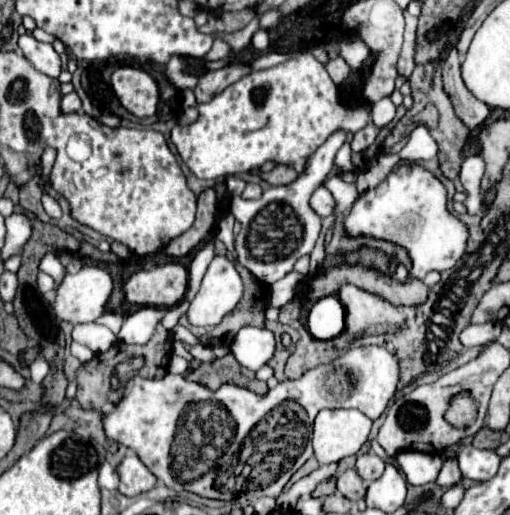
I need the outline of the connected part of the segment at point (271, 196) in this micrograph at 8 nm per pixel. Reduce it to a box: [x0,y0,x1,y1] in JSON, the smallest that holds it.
[231,131,346,283]

